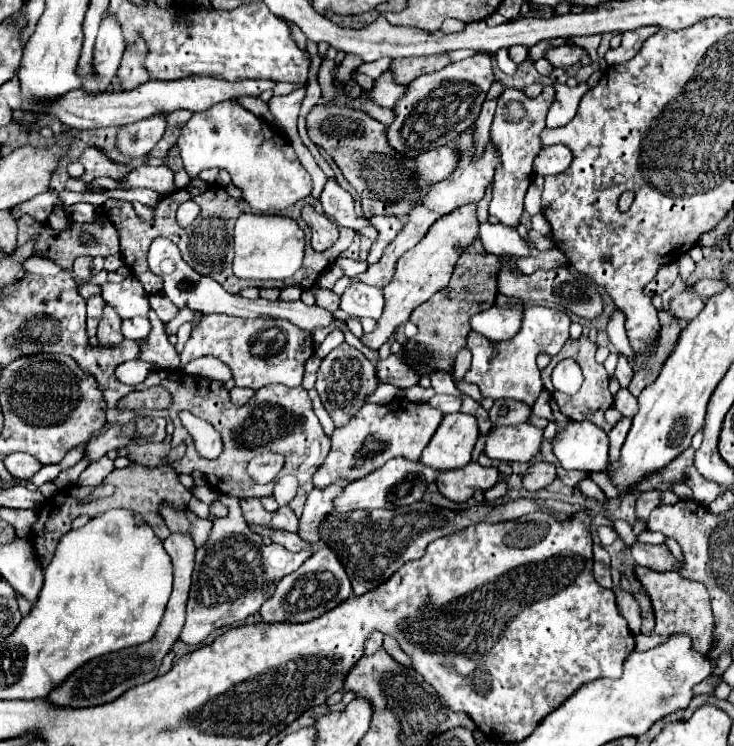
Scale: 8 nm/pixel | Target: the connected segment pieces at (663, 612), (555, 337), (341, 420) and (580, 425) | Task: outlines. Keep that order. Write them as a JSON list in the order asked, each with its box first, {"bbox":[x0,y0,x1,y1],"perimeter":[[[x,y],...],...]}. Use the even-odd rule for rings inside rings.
[{"bbox":[635,566,715,654],"perimeter":[[[635,566],[635,576],[641,582],[645,594],[649,596],[655,612],[655,628],[649,634],[637,634],[635,648],[649,650],[657,646],[661,640],[667,640],[667,636],[673,632],[689,632],[693,640],[693,648],[701,654],[707,654],[713,648],[715,618],[711,612],[711,602],[705,586],[695,580],[685,580],[679,572],[655,572],[643,566]]]},{"bbox":[465,306,571,406],"perimeter":[[[531,306],[525,308],[523,328],[507,342],[493,344],[485,336],[471,330],[467,334],[467,348],[473,354],[473,362],[465,374],[465,382],[479,386],[483,396],[511,398],[517,402],[525,402],[527,406],[533,406],[543,390],[541,374],[537,368],[537,356],[543,352],[549,356],[560,352],[563,344],[569,340],[569,326],[571,326],[571,318],[563,310]]]},{"bbox":[315,344,379,426],"perimeter":[[[347,344],[337,346],[323,358],[323,362],[317,370],[317,382],[315,382],[315,390],[319,392],[321,402],[327,410],[327,414],[331,416],[331,420],[335,422],[335,426],[347,424],[359,412],[359,408],[365,404],[365,398],[377,386],[379,384],[377,384],[377,376],[375,376],[375,364],[369,362],[357,348],[351,348]]]},{"bbox":[551,420,609,472],"perimeter":[[[569,420],[557,440],[551,442],[551,448],[565,470],[601,472],[609,464],[609,438],[601,428],[587,420]]]}]

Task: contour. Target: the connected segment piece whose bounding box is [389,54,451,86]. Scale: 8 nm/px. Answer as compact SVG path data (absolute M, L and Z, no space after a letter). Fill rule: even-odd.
M437 54L437 56L421 56L421 58L395 58L389 66L393 80L399 82L401 86L409 86L415 78L423 74L431 74L435 70L445 68L451 62L447 54Z

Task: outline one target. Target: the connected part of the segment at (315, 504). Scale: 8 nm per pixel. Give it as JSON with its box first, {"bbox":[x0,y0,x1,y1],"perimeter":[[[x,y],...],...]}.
{"bbox":[297,480,347,544],"perimeter":[[[339,480],[337,484],[333,484],[333,488],[325,488],[325,492],[311,490],[311,494],[307,498],[307,504],[305,504],[305,510],[303,510],[303,516],[299,520],[299,532],[297,534],[299,534],[301,540],[305,540],[309,544],[315,544],[315,542],[321,540],[319,528],[327,520],[327,514],[333,508],[331,500],[345,486],[347,486],[347,482],[345,480]]]}

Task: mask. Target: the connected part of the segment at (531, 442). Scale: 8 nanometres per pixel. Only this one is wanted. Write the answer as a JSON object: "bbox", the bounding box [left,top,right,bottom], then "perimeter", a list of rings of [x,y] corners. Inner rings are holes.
{"bbox":[483,422,543,462],"perimeter":[[[529,422],[517,426],[495,426],[487,432],[483,452],[491,460],[529,462],[543,440],[543,430],[533,428]]]}

